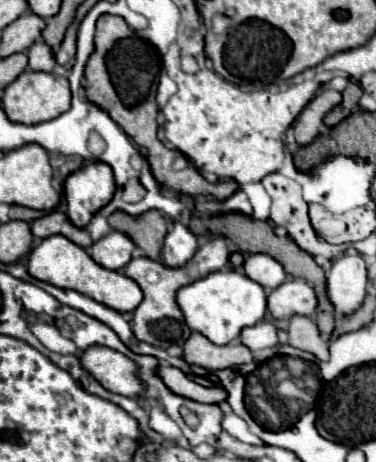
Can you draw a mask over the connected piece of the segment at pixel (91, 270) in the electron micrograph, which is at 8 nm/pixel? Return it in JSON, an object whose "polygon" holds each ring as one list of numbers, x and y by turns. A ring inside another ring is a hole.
{"polygon":[[51,235,47,239,41,241,41,245,37,245,31,255,29,255,29,263,27,263,27,271,31,277,51,283,55,287,63,287,63,289,73,289,79,291,91,299,95,299,97,303,111,307,119,313,125,311,135,311,137,305,143,301,143,291,139,289,139,285,135,285,135,281,131,281,129,277,117,273,117,271,109,271,101,265,97,265,85,249,81,249,79,245,71,243,67,237,63,235]]}

